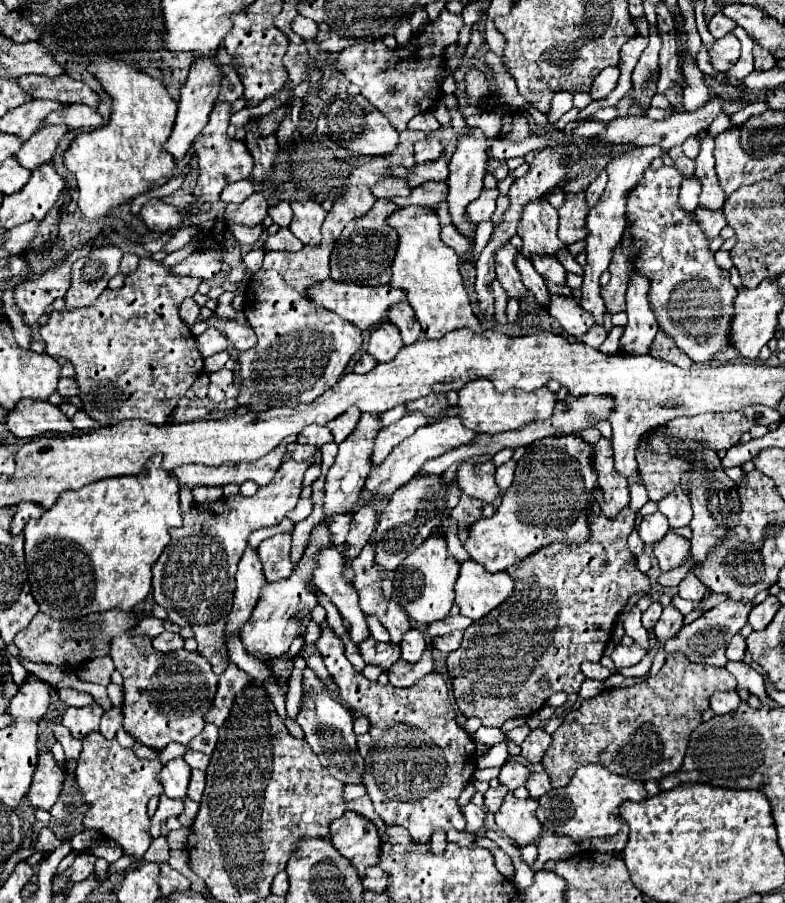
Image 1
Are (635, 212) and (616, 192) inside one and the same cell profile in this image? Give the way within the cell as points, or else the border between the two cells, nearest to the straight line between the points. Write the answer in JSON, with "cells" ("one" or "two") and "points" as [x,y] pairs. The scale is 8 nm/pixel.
{"cells":"two","points":[[626,226],[624,213],[627,196],[639,184],[640,177],[643,177],[643,172],[651,165]]}

